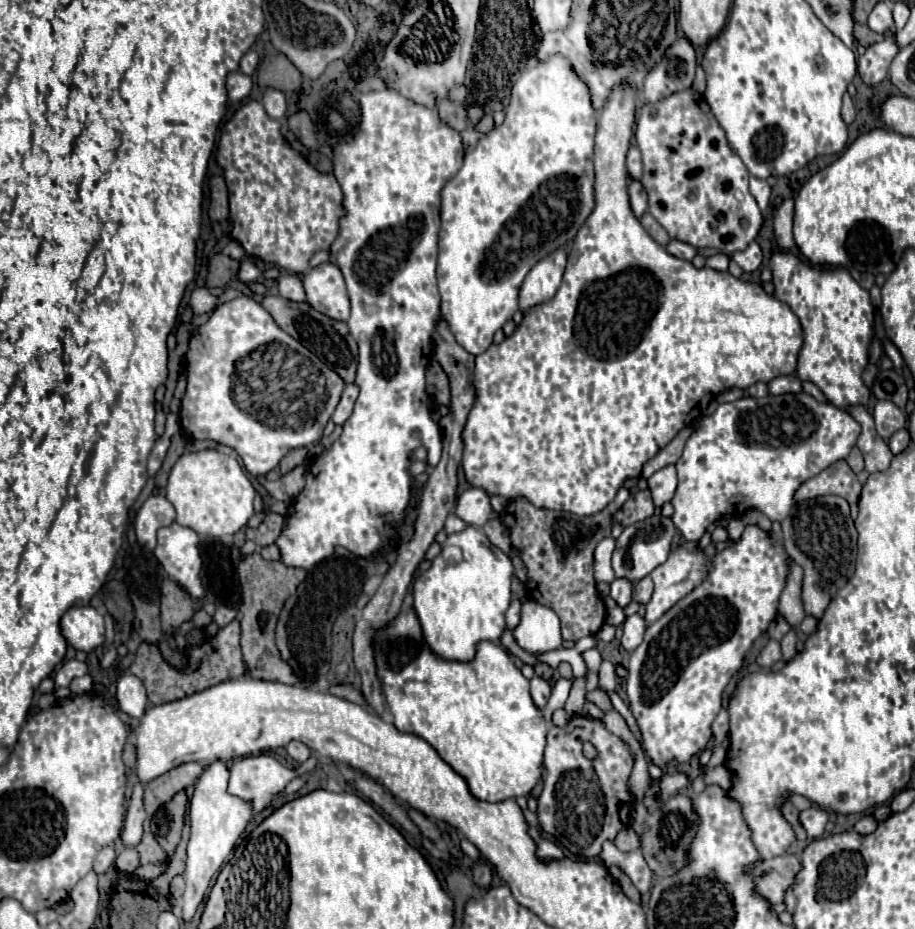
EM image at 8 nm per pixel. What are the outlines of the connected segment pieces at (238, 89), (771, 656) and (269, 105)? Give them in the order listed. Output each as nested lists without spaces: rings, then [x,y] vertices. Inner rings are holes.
[[[237,71],[227,77],[227,91],[233,103],[243,103],[251,95],[251,89],[253,89],[253,81],[245,73]]]
[[[769,639],[769,643],[763,647],[763,651],[757,657],[757,663],[761,667],[771,667],[773,663],[777,663],[781,659],[781,649],[779,649],[779,641]]]
[[[265,89],[265,93],[263,93],[263,105],[265,105],[265,111],[273,119],[283,119],[285,113],[287,113],[287,101],[285,101],[285,93],[283,91]]]

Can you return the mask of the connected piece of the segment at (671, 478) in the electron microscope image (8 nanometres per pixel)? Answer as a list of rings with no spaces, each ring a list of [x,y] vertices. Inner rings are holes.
[[[675,465],[663,467],[661,471],[657,471],[653,477],[649,477],[649,491],[653,495],[653,503],[655,507],[661,507],[663,503],[671,501],[677,489],[677,473],[675,473]]]

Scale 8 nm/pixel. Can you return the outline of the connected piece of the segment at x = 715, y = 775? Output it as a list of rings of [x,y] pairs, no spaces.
[[[721,765],[721,767],[713,769],[713,771],[709,771],[707,783],[717,783],[717,785],[721,785],[723,789],[729,789],[729,787],[731,787],[731,773]]]

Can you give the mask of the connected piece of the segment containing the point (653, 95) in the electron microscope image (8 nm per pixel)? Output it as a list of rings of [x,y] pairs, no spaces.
[[[677,39],[667,47],[663,59],[647,73],[643,83],[643,97],[659,101],[671,93],[689,89],[695,77],[695,49],[687,39]]]

